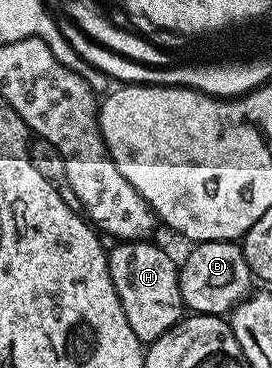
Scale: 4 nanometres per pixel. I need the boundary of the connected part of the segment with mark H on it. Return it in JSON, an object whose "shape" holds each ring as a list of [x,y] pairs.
{"shape":[[[150,240],[119,241],[115,246],[118,247],[108,254],[112,284],[120,296],[124,316],[128,316],[128,324],[132,324],[132,332],[136,332],[142,343],[149,344],[164,336],[164,332],[184,317],[184,303],[178,283],[179,263],[173,262],[168,251],[153,246]]]}

